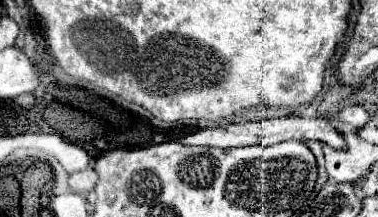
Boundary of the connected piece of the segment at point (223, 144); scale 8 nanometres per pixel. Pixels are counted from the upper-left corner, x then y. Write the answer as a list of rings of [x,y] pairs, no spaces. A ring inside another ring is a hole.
[[[323,116],[319,118],[273,118],[273,120],[263,120],[263,122],[243,122],[243,124],[229,124],[229,126],[219,126],[219,128],[209,128],[209,130],[199,130],[191,136],[181,138],[183,144],[207,144],[207,146],[219,146],[219,148],[233,148],[233,146],[251,146],[251,144],[277,144],[283,140],[317,140],[323,142],[331,148],[347,148],[343,134],[331,126],[331,122]]]

